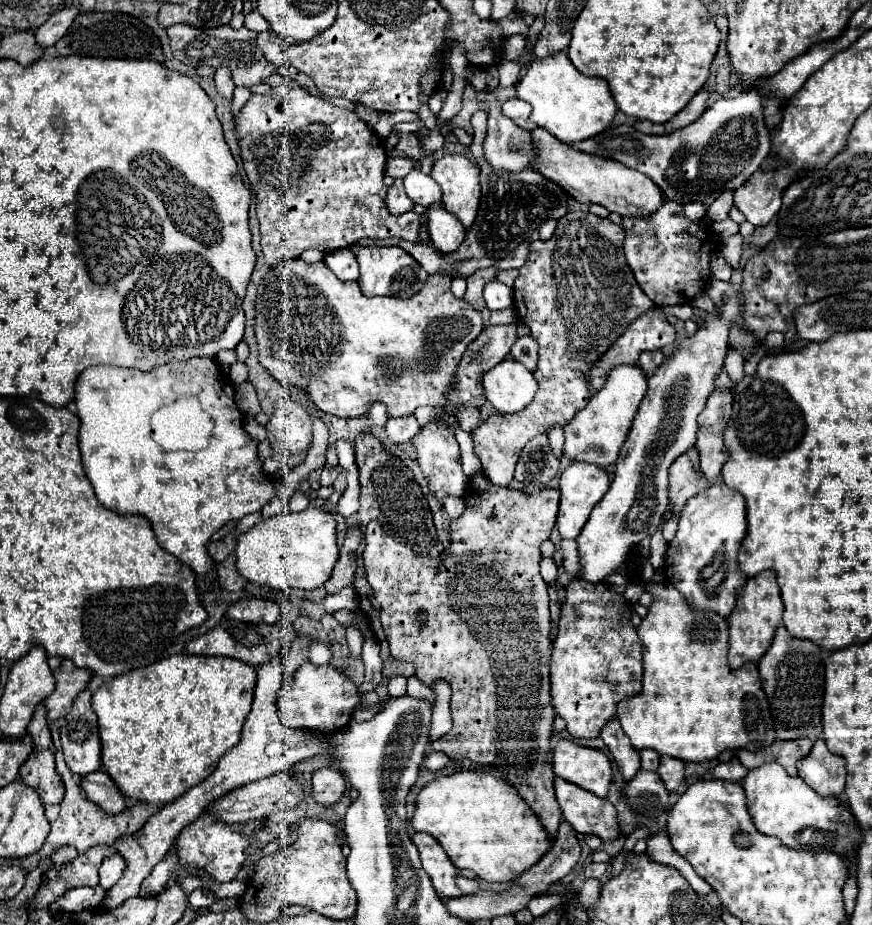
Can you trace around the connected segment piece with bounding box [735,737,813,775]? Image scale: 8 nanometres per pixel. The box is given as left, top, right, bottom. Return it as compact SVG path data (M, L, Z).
M803 737L803 739L793 739L793 741L773 741L767 749L757 751L757 753L751 753L747 749L737 749L735 755L747 769L755 769L763 763L777 761L779 765L785 767L789 775L797 775L795 763L797 759L805 757L811 751L811 747L813 747L813 741Z

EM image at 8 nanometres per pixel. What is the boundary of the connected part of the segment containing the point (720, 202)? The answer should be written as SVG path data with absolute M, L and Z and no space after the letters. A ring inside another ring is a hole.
M725 189L725 191L721 193L721 197L717 197L715 203L711 205L709 213L711 213L711 217L713 217L716 222L723 221L723 219L729 217L731 205L733 205L733 190Z

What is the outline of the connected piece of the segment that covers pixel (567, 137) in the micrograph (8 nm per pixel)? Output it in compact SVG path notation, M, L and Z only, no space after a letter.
M567 51L555 53L547 59L531 59L531 63L527 65L527 73L517 81L515 91L519 99L533 105L533 123L547 129L551 135L565 143L589 139L601 133L609 127L617 111L607 81L579 73L569 61Z

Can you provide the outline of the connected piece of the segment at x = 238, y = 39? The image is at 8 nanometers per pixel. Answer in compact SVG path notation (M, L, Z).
M173 25L167 29L171 37L171 51L173 55L183 61L185 65L201 67L209 65L213 69L225 65L229 67L235 87L253 87L259 83L265 83L273 73L277 73L275 65L269 65L269 61L263 59L261 49L257 49L257 31L247 29L245 25L239 29L233 29L231 25L221 25L213 29L197 29L191 25Z

